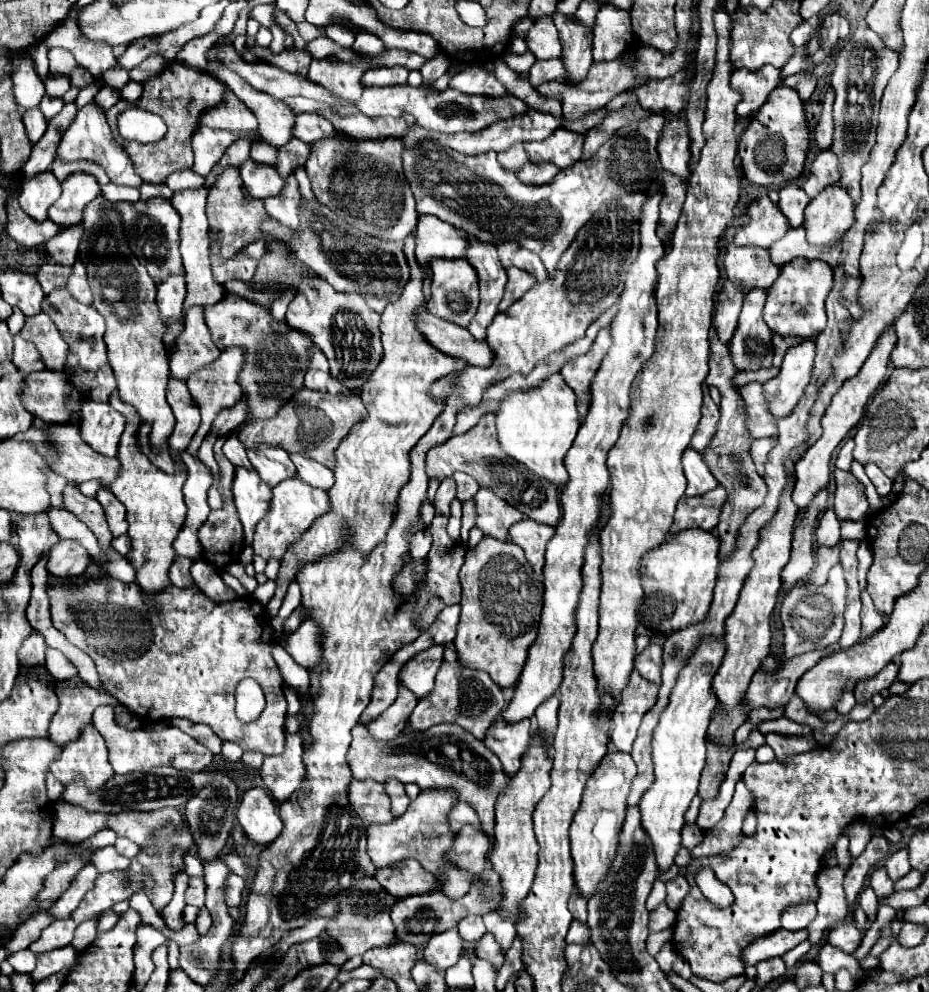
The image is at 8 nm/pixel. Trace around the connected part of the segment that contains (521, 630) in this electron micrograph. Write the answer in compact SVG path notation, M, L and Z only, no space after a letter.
M485 535L477 547L467 549L459 579L463 587L461 617L457 623L457 637L453 641L459 663L463 667L487 671L499 687L509 687L517 683L517 675L521 675L521 667L525 665L529 643L533 641L533 635L537 635L537 619L543 607L543 583L535 577L521 547L511 541L493 539L489 535Z

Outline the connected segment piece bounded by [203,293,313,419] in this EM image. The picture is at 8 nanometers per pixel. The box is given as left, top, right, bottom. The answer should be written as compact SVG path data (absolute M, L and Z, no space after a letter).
M225 293L223 299L215 305L205 305L203 317L205 325L209 327L211 339L217 343L219 349L227 349L233 345L245 349L247 357L245 367L239 373L239 385L249 397L247 419L251 419L253 415L257 415L257 419L275 415L283 399L289 399L293 391L303 387L307 349L313 345L311 339L305 339L305 335L293 331L287 323L275 321L271 313L263 307L257 307L255 303L245 303L245 299L229 293Z

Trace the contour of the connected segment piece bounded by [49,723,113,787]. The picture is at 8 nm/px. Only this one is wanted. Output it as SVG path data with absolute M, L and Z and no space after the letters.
M87 723L81 729L79 739L67 743L59 757L51 761L49 771L61 781L69 783L73 775L85 775L89 787L101 787L109 775L113 775L113 769L107 761L107 747L105 739L95 731L91 723Z

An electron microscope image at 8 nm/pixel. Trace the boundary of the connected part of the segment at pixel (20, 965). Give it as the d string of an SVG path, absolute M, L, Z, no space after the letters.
M23 949L23 951L17 951L17 953L9 955L7 961L13 965L15 971L31 973L31 971L35 969L35 961L37 961L37 957L35 957L35 953L31 953L29 949Z

